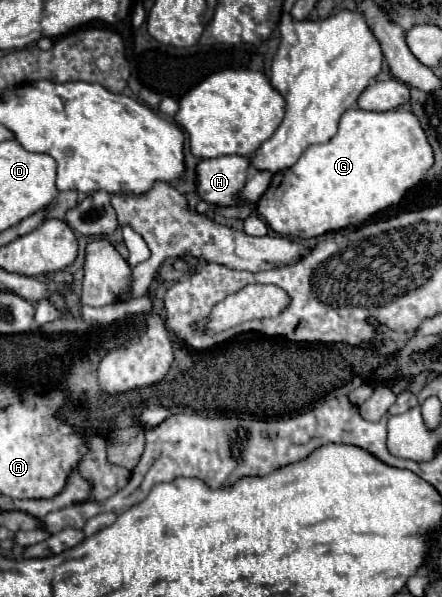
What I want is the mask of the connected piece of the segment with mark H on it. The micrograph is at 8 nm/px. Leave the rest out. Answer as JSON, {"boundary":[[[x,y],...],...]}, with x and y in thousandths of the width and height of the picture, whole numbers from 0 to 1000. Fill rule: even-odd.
{"boundary":[[[509,260],[464,266],[446,276],[446,320],[468,340],[523,347],[545,340],[545,317],[554,313],[568,280],[568,263]]]}

